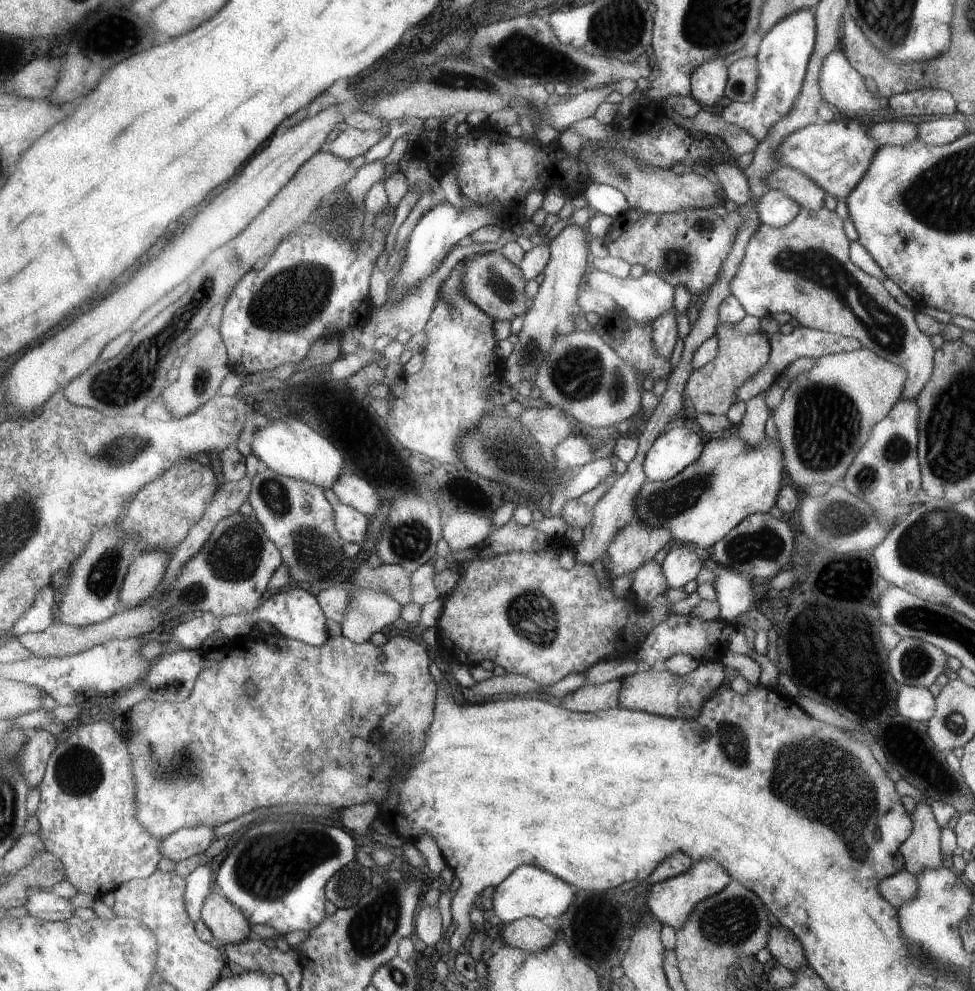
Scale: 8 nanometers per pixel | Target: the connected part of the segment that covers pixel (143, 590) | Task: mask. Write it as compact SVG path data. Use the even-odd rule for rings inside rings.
M147 551L136 556L119 595L120 604L132 609L149 599L165 576L173 551Z

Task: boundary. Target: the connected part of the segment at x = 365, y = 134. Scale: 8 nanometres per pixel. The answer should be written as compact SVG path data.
M389 123L383 133L377 131L364 131L354 129L351 126L342 126L339 136L329 144L323 145L323 150L332 152L341 158L357 158L359 154L365 154L370 148L373 148L381 139L385 138L389 130Z

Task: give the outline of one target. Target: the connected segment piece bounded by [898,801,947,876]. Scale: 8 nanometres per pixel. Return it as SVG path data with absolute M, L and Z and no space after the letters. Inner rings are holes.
M929 802L915 803L911 814L914 832L902 842L898 853L905 864L905 870L917 876L925 869L935 870L947 863L940 853L940 827L935 823Z

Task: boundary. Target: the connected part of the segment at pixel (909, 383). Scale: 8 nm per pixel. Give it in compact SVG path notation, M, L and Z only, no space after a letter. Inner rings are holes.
M825 207L817 210L800 208L788 225L770 227L759 224L749 237L740 266L730 280L730 294L741 303L747 315L758 319L787 312L802 327L858 340L861 347L906 370L907 378L899 399L915 399L932 373L931 358L934 356L929 337L913 322L909 309L899 306L893 296L887 294L879 279L868 275L849 260L849 248L849 240L843 234L842 220L833 211Z

